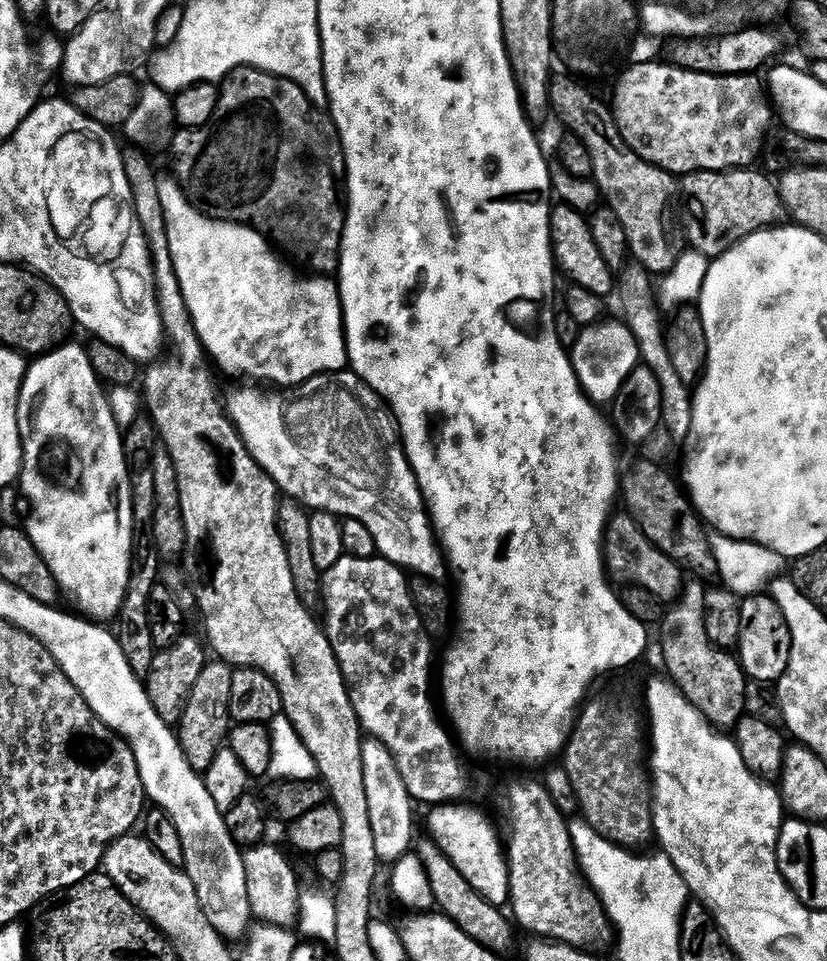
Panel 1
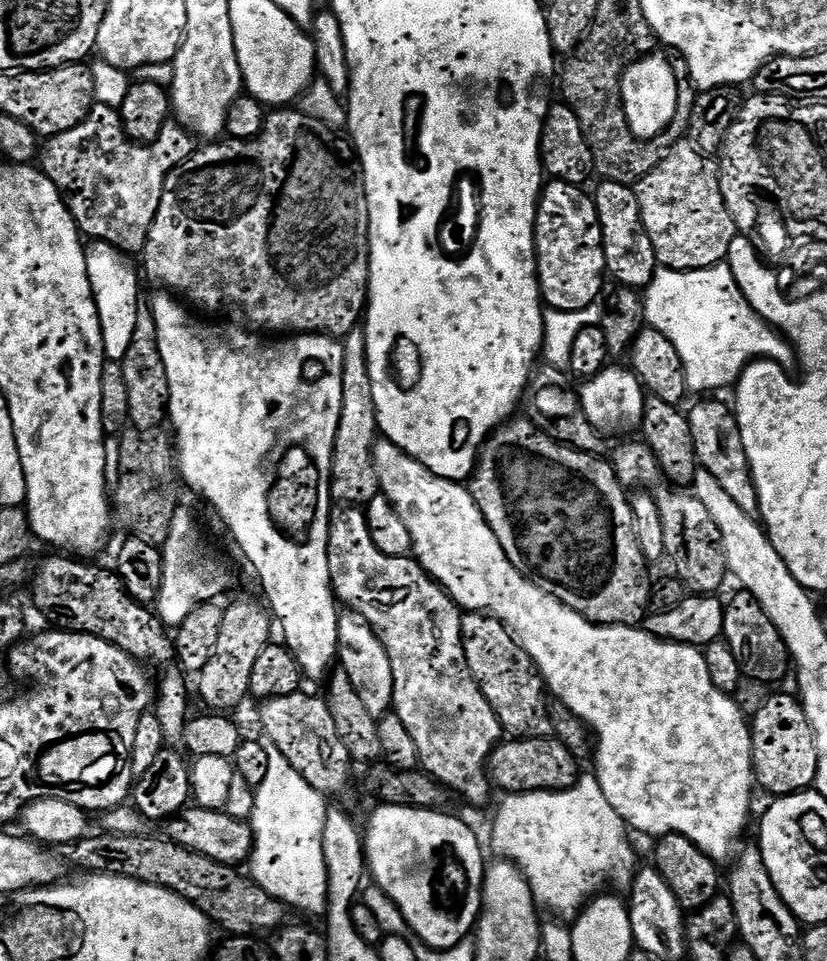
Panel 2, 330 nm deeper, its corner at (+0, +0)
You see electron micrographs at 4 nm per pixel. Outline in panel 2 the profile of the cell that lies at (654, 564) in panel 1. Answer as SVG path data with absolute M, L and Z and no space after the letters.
M513 418L500 425L481 448L476 461L476 468L470 477L470 491L474 502L478 502L478 510L486 518L490 530L494 530L494 538L498 538L502 550L506 550L506 558L515 568L534 581L546 594L558 598L570 610L582 614L590 622L595 624L627 624L629 626L643 625L650 612L650 601L652 599L652 585L650 583L650 565L648 559L642 554L642 546L638 546L638 534L634 532L634 514L632 513L632 501L616 472L612 469L607 459L591 456L589 452L579 452L577 448L571 448L552 440L543 430L536 427L533 421L527 418Z

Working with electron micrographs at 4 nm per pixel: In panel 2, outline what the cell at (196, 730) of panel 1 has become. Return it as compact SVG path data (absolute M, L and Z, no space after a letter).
M259 599L257 600L236 600L224 608L217 650L214 651L210 662L206 663L205 668L198 674L200 696L208 707L205 709L213 713L231 713L233 711L231 708L236 708L244 699L249 699L250 673L254 671L258 654L262 654L264 647L273 639L273 617L269 609Z

